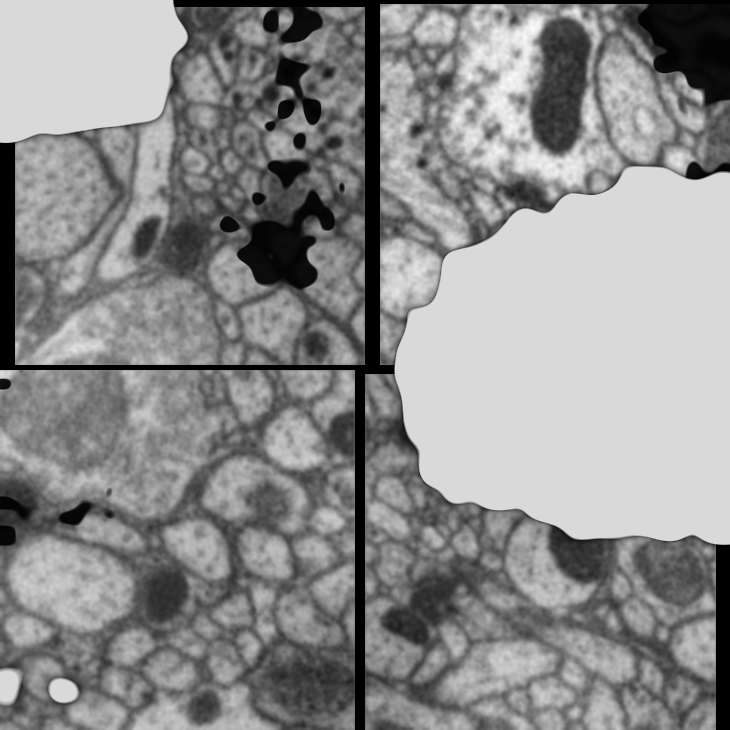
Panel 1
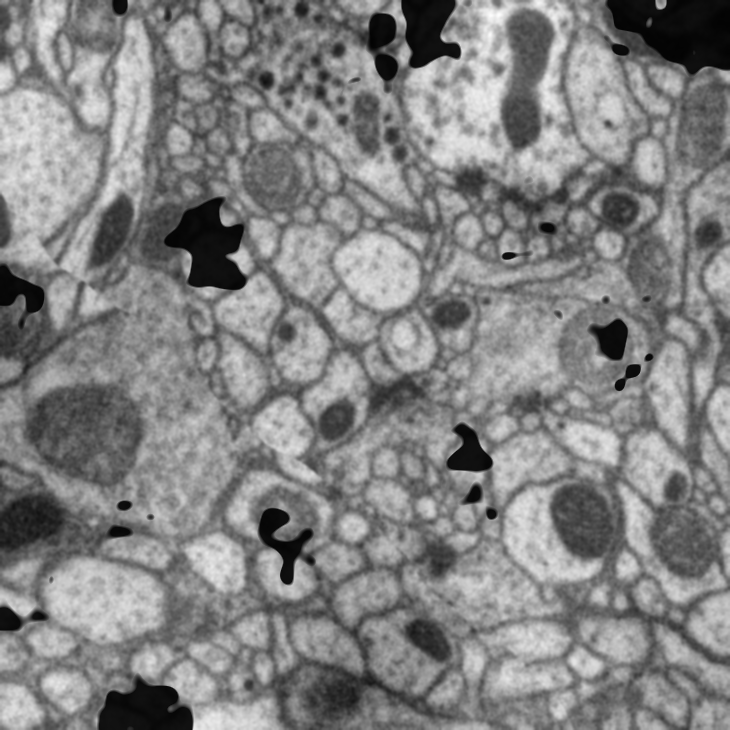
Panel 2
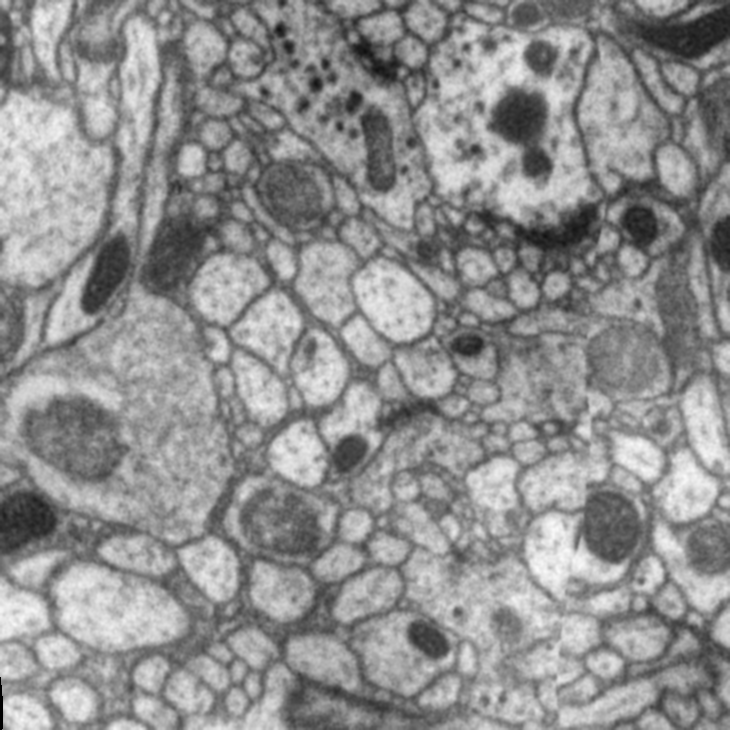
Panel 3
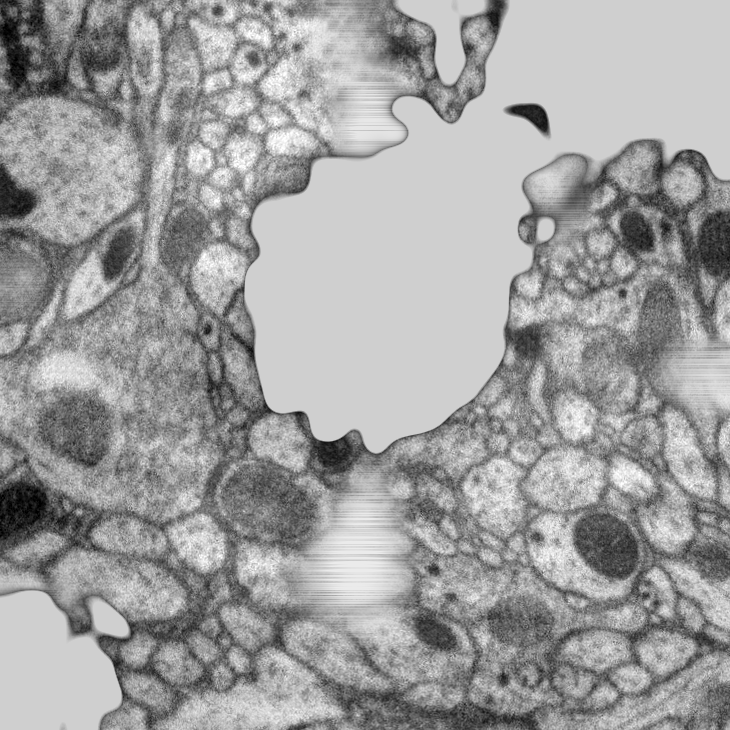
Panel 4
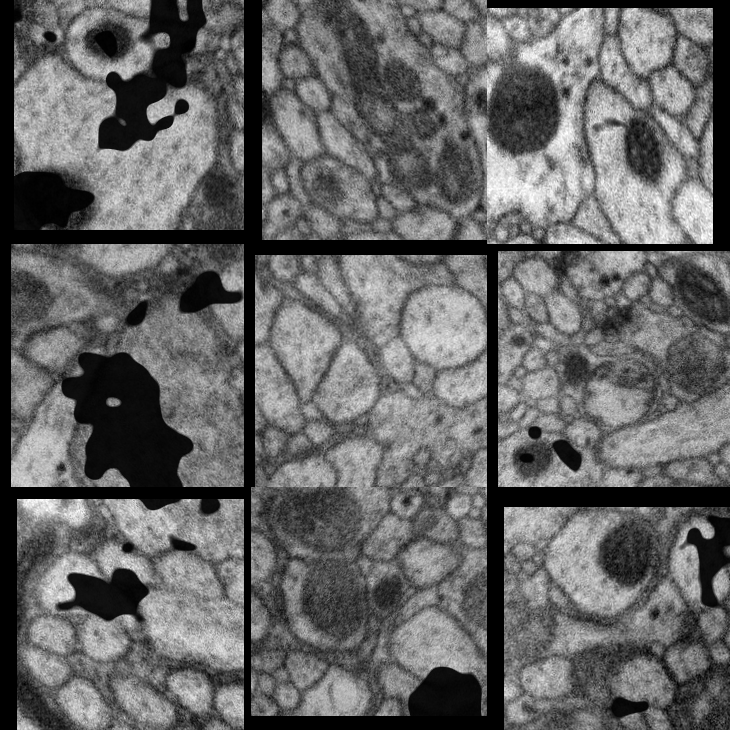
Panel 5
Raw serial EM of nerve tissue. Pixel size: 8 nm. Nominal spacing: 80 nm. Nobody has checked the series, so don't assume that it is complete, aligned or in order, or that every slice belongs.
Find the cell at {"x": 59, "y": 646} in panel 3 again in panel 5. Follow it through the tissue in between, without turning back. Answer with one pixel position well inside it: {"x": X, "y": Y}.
{"x": 101, "y": 639}

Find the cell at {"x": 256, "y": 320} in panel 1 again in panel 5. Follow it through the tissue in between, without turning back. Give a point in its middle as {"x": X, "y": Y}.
{"x": 306, "y": 341}

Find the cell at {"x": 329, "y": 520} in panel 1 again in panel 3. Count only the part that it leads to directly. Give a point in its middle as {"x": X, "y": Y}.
{"x": 356, "y": 525}

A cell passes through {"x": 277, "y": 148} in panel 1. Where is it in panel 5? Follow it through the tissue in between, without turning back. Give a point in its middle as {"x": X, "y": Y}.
{"x": 340, "y": 142}

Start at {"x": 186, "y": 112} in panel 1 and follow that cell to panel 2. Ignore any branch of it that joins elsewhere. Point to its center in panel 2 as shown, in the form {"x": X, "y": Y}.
{"x": 197, "y": 88}

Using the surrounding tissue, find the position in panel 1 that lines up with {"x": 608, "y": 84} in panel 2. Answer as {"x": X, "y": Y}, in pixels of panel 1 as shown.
{"x": 641, "y": 96}

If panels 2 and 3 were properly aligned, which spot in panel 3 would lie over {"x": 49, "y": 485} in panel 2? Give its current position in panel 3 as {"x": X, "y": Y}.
{"x": 35, "y": 479}

